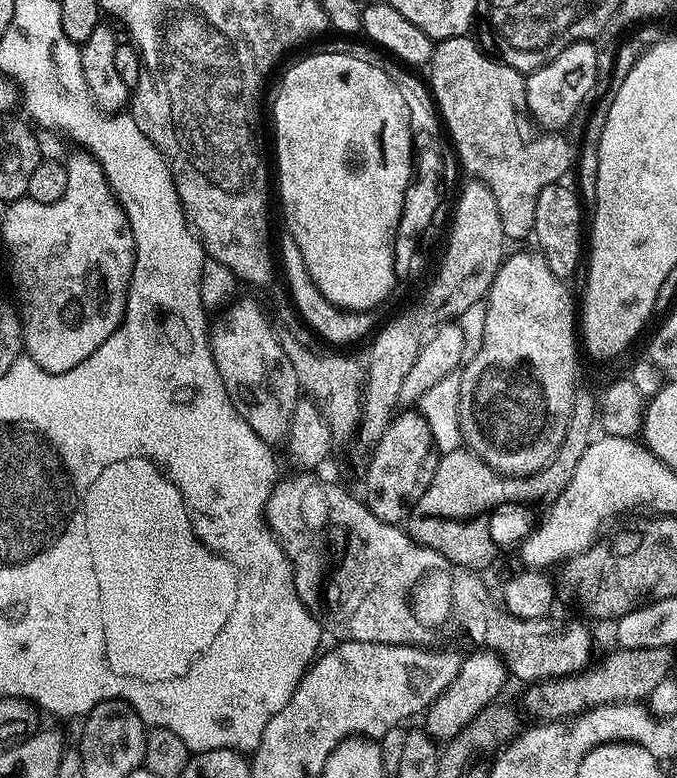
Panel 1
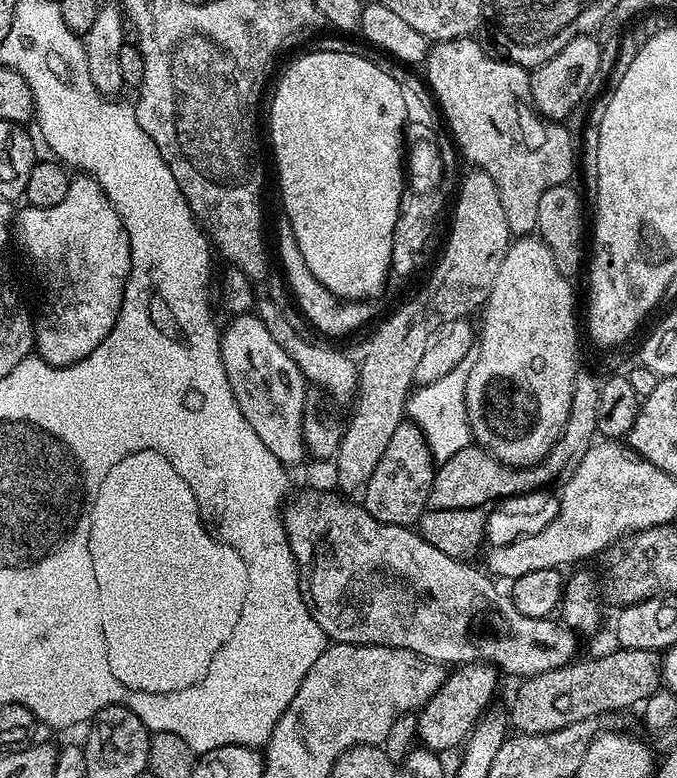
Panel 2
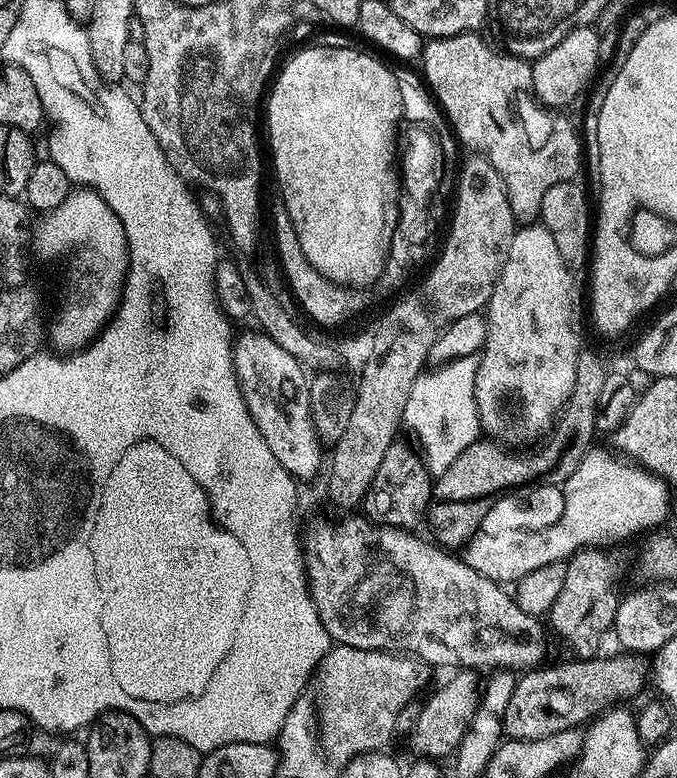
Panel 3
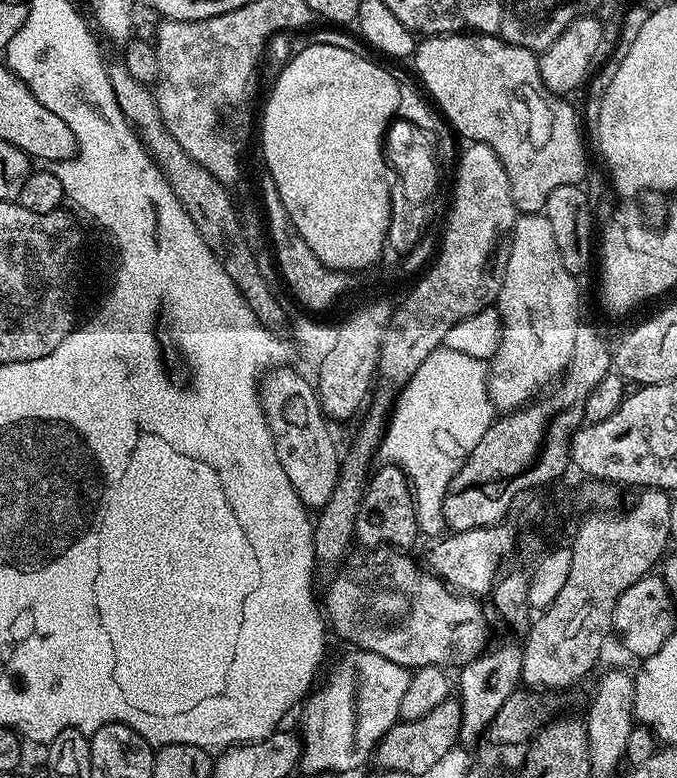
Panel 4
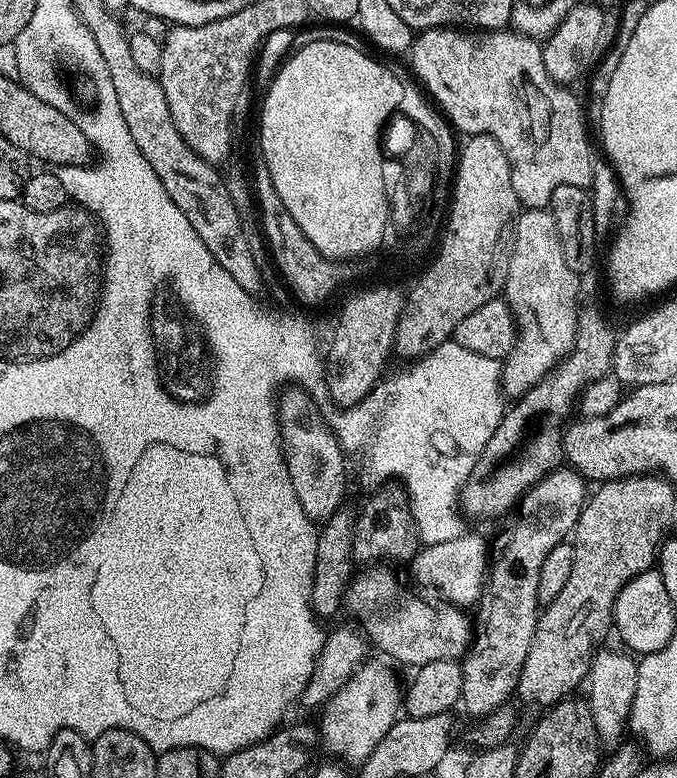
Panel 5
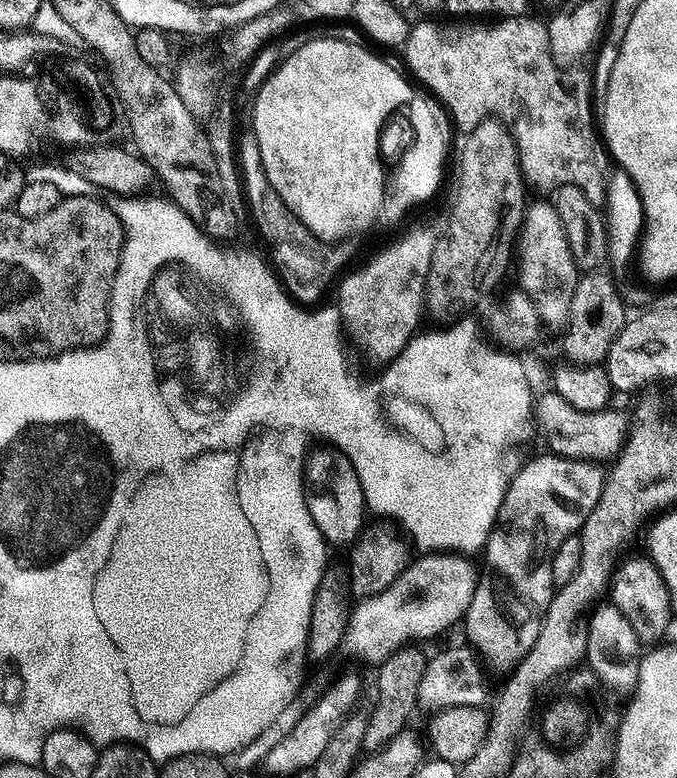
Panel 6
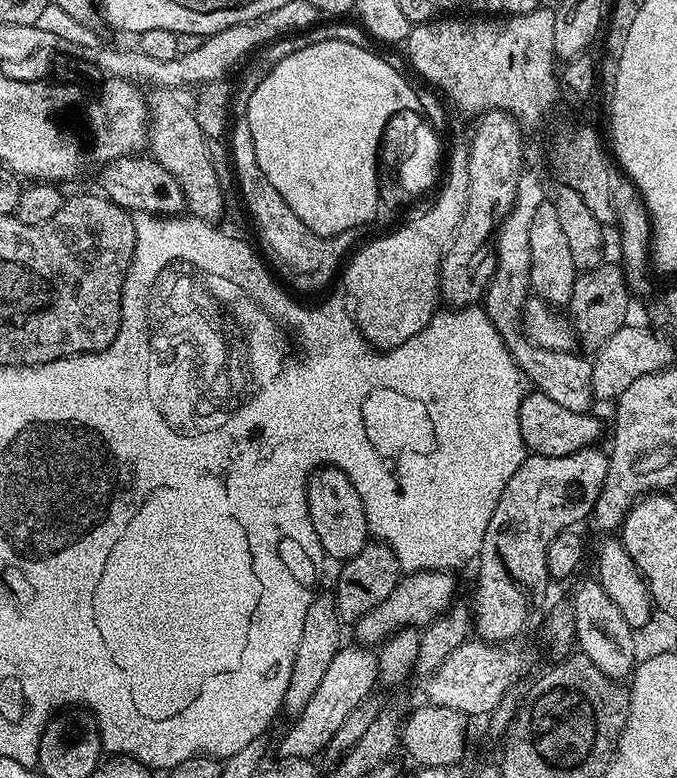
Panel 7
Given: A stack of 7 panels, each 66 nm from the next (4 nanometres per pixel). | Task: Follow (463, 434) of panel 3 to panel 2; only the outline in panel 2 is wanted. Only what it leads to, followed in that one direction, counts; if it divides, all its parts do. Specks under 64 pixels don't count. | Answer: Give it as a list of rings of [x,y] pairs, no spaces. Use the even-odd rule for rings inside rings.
[[[461,366],[450,370],[450,374],[443,375],[436,382],[419,385],[409,395],[407,415],[411,423],[419,426],[428,443],[428,449],[432,451],[432,459],[443,462],[454,458],[458,450],[469,447],[473,443],[468,411],[466,410],[466,378],[468,368]]]

